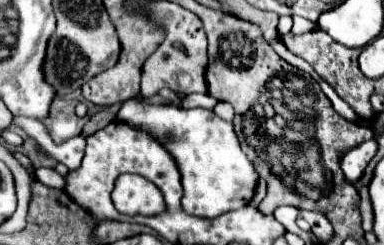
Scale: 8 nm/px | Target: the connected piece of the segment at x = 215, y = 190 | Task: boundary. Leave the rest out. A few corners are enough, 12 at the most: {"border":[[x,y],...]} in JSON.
{"border":[[135,97],[117,119],[173,153],[181,205],[219,217],[253,199],[259,173],[213,111]]}

